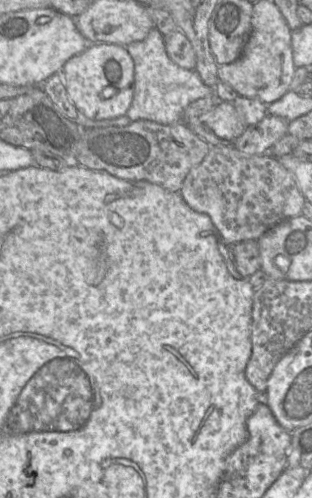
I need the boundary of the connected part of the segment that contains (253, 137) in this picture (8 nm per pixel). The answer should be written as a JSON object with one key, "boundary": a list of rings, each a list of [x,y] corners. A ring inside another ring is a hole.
{"boundary":[[[271,114],[254,125],[248,125],[233,146],[246,155],[262,155],[288,134],[289,121]]]}

